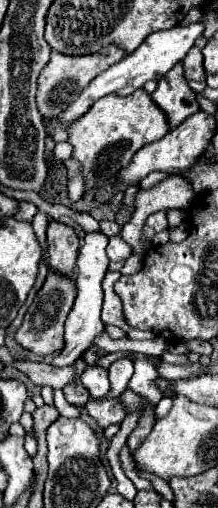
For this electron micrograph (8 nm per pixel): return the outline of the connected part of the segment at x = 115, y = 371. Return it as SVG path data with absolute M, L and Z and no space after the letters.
M119 359L119 361L115 361L109 367L111 391L109 391L109 395L105 395L105 397L98 399L98 401L105 401L105 399L111 399L111 397L121 395L127 389L131 375L133 375L133 361L131 359Z

